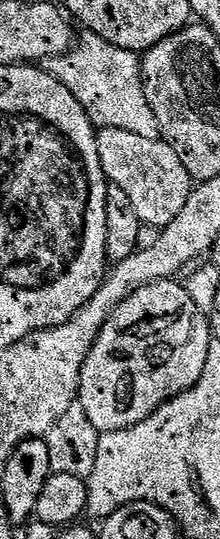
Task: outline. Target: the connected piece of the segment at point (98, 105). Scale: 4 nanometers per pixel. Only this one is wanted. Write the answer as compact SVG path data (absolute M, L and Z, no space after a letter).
M84 32L81 35L81 38L79 35L71 49L65 51L64 54L46 58L42 62L43 69L53 74L66 88L70 88L70 92L76 97L77 107L84 111L87 121L93 122L96 128L112 128L112 110L114 110L116 114L130 118L130 126L134 126L134 133L138 136L159 139L158 116L154 116L154 108L150 108L150 100L146 100L146 92L144 91L141 55L134 50L118 48L114 44L102 40L102 36L97 34Z

